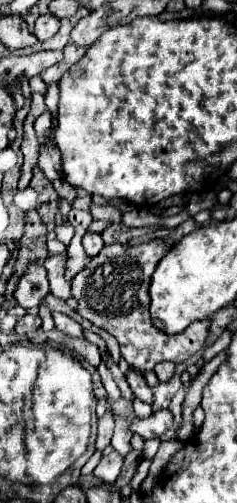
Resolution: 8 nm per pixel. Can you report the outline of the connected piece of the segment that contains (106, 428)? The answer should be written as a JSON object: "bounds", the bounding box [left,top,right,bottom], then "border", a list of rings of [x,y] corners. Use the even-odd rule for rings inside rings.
{"bounds":[96,412,114,450],"border":[[[106,412],[100,420],[98,420],[98,438],[96,438],[96,450],[106,450],[110,446],[112,440],[112,432],[114,432],[114,414]]]}

